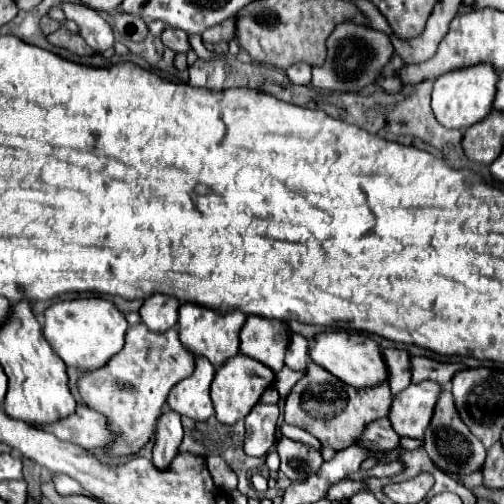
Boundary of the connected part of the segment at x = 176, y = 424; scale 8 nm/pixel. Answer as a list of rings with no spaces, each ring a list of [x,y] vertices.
[[[165,409],[157,419],[157,429],[155,429],[155,447],[153,447],[155,467],[165,469],[173,461],[181,439],[183,439],[181,415],[171,409]]]

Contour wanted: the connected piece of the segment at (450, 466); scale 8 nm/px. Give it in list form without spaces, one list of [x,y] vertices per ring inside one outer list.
[[[443,389],[439,399],[437,399],[435,413],[431,417],[431,425],[425,431],[423,447],[425,447],[427,455],[431,457],[431,461],[439,469],[453,471],[459,477],[463,477],[465,473],[477,471],[485,461],[485,447],[473,437],[473,433],[463,425],[463,421],[459,421],[459,413],[457,413],[457,409],[453,405],[453,399],[451,399],[451,393],[447,389]]]

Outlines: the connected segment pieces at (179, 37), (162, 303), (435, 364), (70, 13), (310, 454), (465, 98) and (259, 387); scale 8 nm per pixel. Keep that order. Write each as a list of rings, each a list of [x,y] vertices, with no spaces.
[[[167,27],[167,29],[163,31],[161,39],[163,39],[163,43],[165,43],[169,49],[173,49],[175,53],[189,53],[189,51],[191,51],[189,35],[183,33],[181,29],[171,29],[171,27]]]
[[[155,293],[143,301],[139,313],[151,331],[167,331],[177,325],[179,301],[175,301],[175,297]]]
[[[411,357],[411,381],[435,381],[439,385],[445,385],[451,381],[451,375],[459,369],[457,363],[441,363],[429,357]]]
[[[65,1],[61,5],[67,19],[73,19],[79,25],[81,37],[95,53],[103,53],[105,49],[113,47],[115,37],[113,37],[113,29],[111,29],[109,21],[105,19],[105,15],[101,15],[89,7],[73,5],[69,1]]]
[[[287,437],[279,439],[277,443],[277,453],[281,457],[281,471],[291,479],[291,481],[301,481],[307,475],[313,475],[319,465],[323,463],[323,457],[319,451],[291,441]]]
[[[479,65],[479,69],[463,69],[459,73],[445,73],[443,77],[435,79],[431,107],[437,121],[447,129],[467,129],[471,123],[481,121],[491,111],[495,85],[497,73],[495,69],[487,69],[487,65]]]
[[[239,353],[239,355],[231,357],[229,361],[225,361],[217,369],[215,381],[211,383],[211,397],[213,397],[217,421],[221,421],[225,425],[233,425],[239,419],[245,419],[249,415],[249,411],[255,407],[255,403],[259,401],[261,393],[271,383],[273,383],[273,371],[267,365],[263,365],[263,363],[247,357],[243,353]]]

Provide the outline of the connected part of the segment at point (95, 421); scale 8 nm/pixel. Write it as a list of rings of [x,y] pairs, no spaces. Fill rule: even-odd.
[[[79,405],[71,417],[57,421],[55,425],[47,425],[45,429],[61,441],[77,443],[89,451],[103,449],[103,445],[109,445],[115,439],[107,417],[83,405]]]

